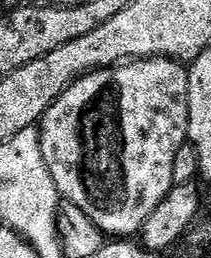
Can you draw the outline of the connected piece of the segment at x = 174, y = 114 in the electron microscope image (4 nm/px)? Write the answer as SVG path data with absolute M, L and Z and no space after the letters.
M162 56L131 60L116 64L113 68L99 68L97 72L80 77L72 86L68 86L68 90L64 90L64 94L60 94L60 98L56 98L56 102L52 102L52 106L40 121L40 146L44 150L44 162L52 174L52 182L56 182L58 187L59 197L68 202L76 202L76 206L80 206L80 210L84 210L84 214L88 214L88 218L92 218L92 222L96 222L96 226L100 226L100 230L110 238L130 238L133 237L133 232L134 235L141 233L148 214L152 214L152 210L156 210L156 206L164 202L164 198L175 185L172 165L176 163L176 153L180 146L188 143L187 134L188 71L179 61L165 60Z

